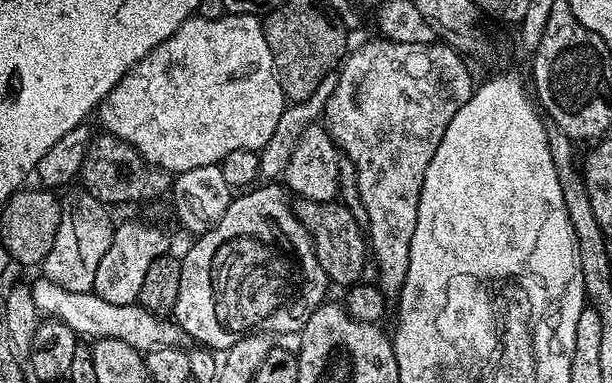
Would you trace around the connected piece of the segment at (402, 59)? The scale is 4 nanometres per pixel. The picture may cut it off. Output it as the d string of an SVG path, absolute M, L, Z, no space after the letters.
M374 37L371 43L366 43L363 47L356 48L354 52L351 50L345 56L344 62L341 64L341 67L343 66L342 72L338 75L338 84L335 85L334 92L331 93L330 100L326 103L324 126L330 132L330 140L338 146L339 152L345 158L352 161L352 165L356 165L360 197L364 201L364 209L368 209L368 221L370 222L368 228L368 247L372 252L373 262L375 259L379 267L376 283L387 297L401 295L404 277L408 273L412 233L416 233L416 217L418 216L418 206L420 205L420 193L424 185L424 173L428 169L428 165L432 161L432 157L436 153L436 149L440 145L448 125L452 121L452 117L456 117L456 113L460 108L474 95L476 79L470 76L470 71L466 68L465 62L467 63L467 60L459 52L442 41L435 41L433 43L393 43L391 39Z

